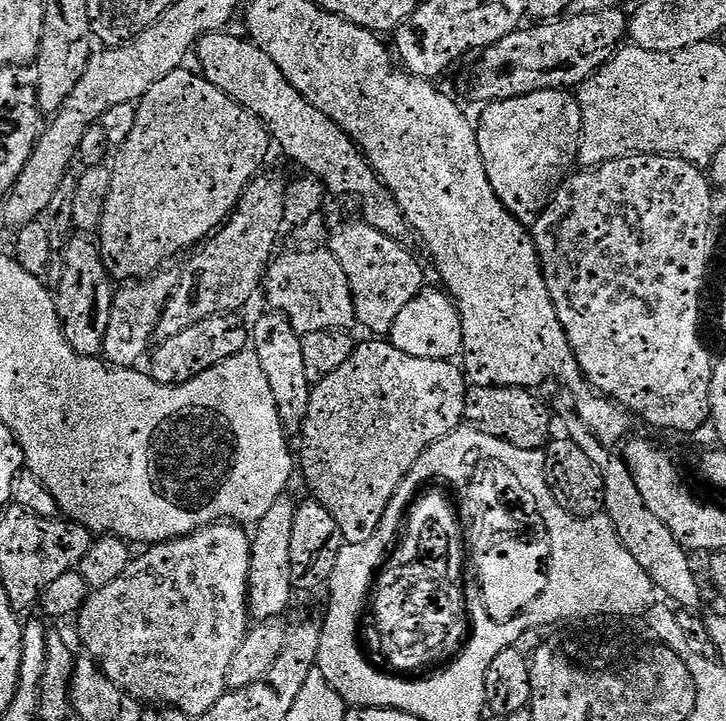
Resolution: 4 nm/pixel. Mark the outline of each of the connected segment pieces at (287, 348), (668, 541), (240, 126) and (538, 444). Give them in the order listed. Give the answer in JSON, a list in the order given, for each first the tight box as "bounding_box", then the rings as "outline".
[{"bounding_box":[250,310,313,433],"outline":[[[268,310],[265,316],[257,318],[256,325],[251,325],[250,340],[254,345],[256,357],[262,362],[262,370],[266,370],[266,378],[270,382],[270,390],[278,406],[280,421],[289,433],[299,433],[304,427],[313,389],[313,385],[306,378],[306,366],[302,362],[300,333],[294,330],[294,326],[290,326],[290,322],[281,312]]]},{"bounding_box":[564,414,700,608],"outline":[[[569,414],[564,420],[564,428],[567,439],[573,440],[581,448],[586,458],[594,462],[596,469],[602,474],[604,483],[604,507],[603,511],[614,522],[618,538],[634,554],[638,566],[650,574],[653,584],[661,593],[664,592],[669,601],[681,604],[684,608],[692,608],[700,600],[700,584],[696,581],[696,572],[688,561],[689,553],[670,534],[666,522],[655,514],[650,514],[646,502],[642,502],[642,494],[638,494],[638,486],[628,469],[628,463],[624,461],[623,455],[612,453],[613,449],[603,444],[593,432],[588,431],[587,425],[575,414]]]},{"bounding_box":[98,67,270,282],"outline":[[[180,67],[176,72],[167,74],[166,77],[150,86],[148,93],[139,101],[136,110],[138,122],[134,122],[134,134],[130,134],[130,138],[125,144],[119,145],[120,157],[117,158],[116,165],[111,165],[112,181],[110,182],[109,197],[106,198],[105,202],[104,216],[101,218],[98,229],[98,247],[100,257],[104,259],[104,269],[108,271],[108,275],[112,277],[113,281],[135,282],[145,279],[159,273],[167,265],[164,263],[174,259],[179,252],[203,245],[236,211],[236,206],[240,203],[240,196],[244,189],[263,169],[260,167],[263,166],[264,159],[268,156],[270,137],[268,129],[264,127],[262,121],[241,104],[234,102],[226,94],[222,94],[222,90],[218,90],[218,86],[210,83],[199,71],[187,72],[187,70],[187,67]]]},{"bounding_box":[464,387,554,450],"outline":[[[469,387],[464,419],[478,431],[504,439],[522,450],[543,449],[554,436],[552,416],[534,393],[526,388]]]}]

